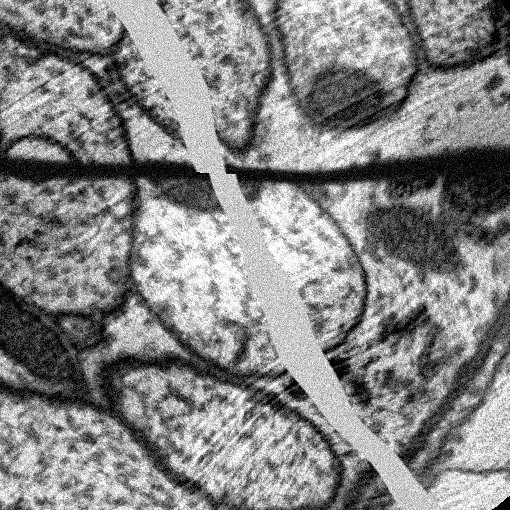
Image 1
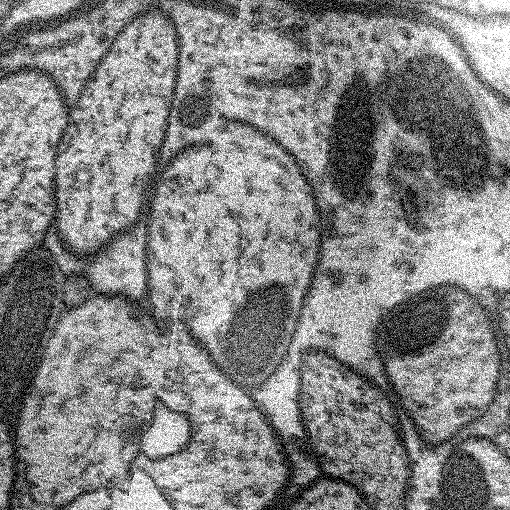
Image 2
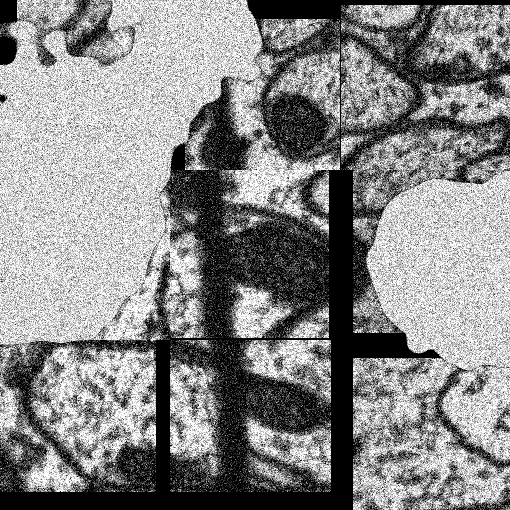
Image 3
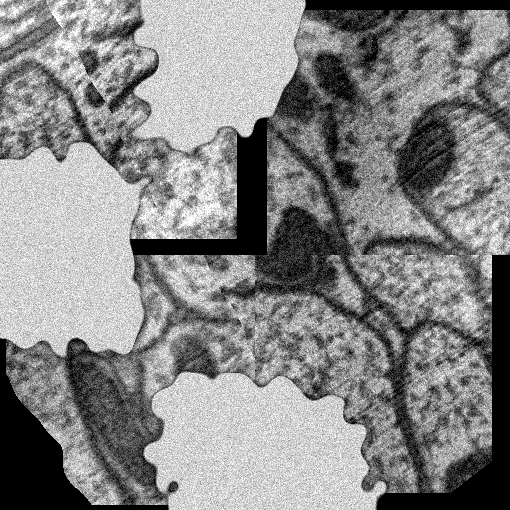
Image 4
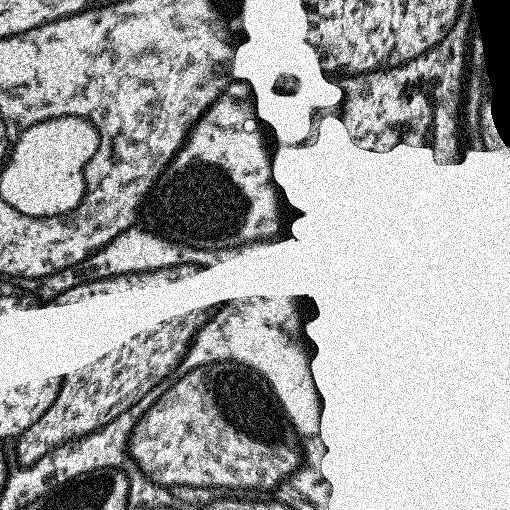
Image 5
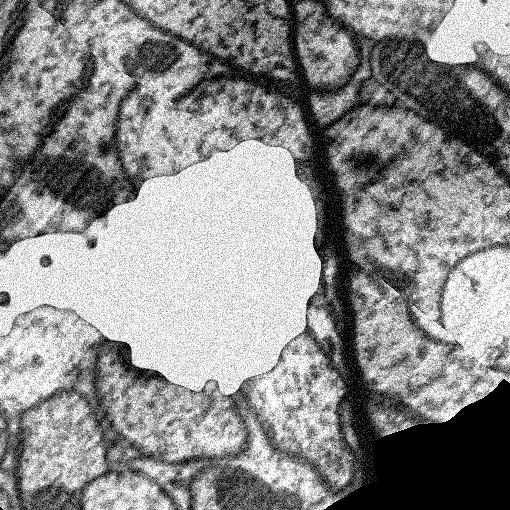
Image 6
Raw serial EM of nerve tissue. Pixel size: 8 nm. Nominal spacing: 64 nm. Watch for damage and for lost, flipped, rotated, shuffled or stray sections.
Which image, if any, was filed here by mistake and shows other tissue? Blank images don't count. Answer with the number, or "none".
none

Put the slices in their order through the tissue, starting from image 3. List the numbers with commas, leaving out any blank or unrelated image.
3, 4, 6, 2, 1, 5

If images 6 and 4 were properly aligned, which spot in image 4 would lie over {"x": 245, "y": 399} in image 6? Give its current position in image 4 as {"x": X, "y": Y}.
{"x": 451, "y": 246}

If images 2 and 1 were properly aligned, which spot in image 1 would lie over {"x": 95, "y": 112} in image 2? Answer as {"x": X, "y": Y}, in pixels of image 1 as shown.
{"x": 226, "y": 478}

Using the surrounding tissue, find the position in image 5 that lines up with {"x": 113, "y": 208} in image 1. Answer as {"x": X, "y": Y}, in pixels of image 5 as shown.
{"x": 159, "y": 129}

